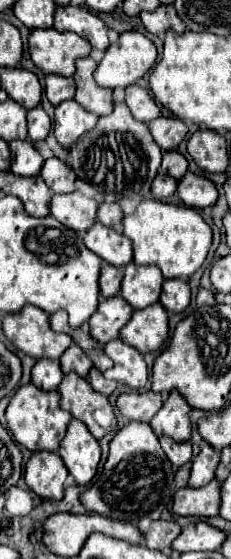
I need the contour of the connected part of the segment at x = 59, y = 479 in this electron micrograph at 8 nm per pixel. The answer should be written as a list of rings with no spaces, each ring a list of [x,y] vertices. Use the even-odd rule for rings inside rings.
[[[36,451],[26,463],[26,473],[24,473],[26,485],[42,499],[60,501],[64,497],[66,477],[68,469],[58,453]]]

